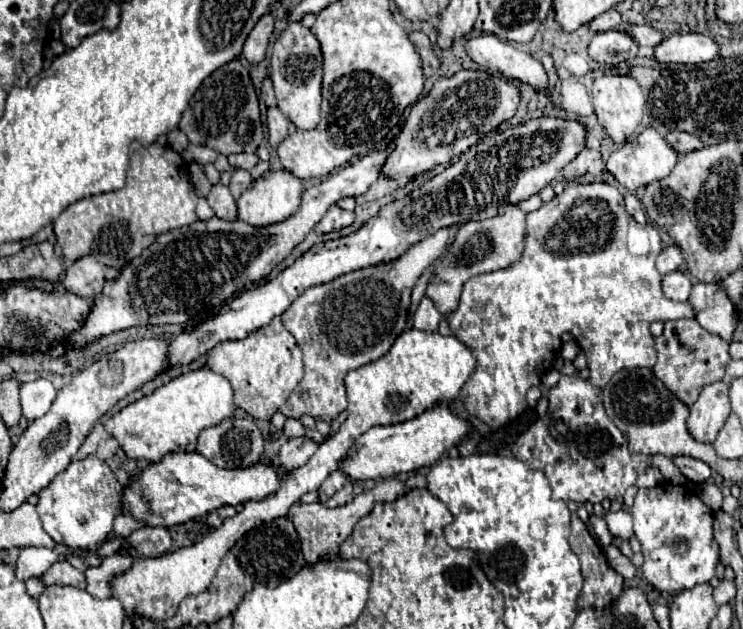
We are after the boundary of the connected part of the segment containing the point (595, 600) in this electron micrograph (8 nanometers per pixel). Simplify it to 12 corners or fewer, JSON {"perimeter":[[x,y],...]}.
{"perimeter":[[572,513],[570,547],[582,565],[578,611],[604,609],[624,589],[586,523]]}

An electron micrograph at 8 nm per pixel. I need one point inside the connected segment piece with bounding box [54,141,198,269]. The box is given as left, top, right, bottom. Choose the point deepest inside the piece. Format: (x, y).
(115, 227)

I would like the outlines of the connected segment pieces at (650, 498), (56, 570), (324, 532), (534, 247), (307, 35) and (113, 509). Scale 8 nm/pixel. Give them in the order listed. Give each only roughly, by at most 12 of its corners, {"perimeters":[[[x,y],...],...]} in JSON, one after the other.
{"perimeters":[[[688,487],[638,489],[642,573],[676,593],[716,575],[712,509]],[[66,559],[54,563],[40,581],[48,585],[86,587],[82,571]],[[400,479],[378,481],[352,503],[294,503],[288,519],[308,565],[338,557],[340,543],[376,503],[402,497]],[[570,183],[524,253],[472,277],[452,335],[462,405],[526,409],[572,333],[604,387],[654,367],[658,231],[614,185]],[[292,21],[272,47],[278,109],[298,127],[320,121],[322,53]],[[96,455],[38,493],[44,531],[100,565],[122,485]]]}

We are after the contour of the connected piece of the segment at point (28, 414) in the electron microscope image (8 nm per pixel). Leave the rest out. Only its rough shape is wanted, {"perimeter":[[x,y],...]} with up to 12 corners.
{"perimeter":[[48,379],[20,385],[28,421],[50,409],[56,389]]}

